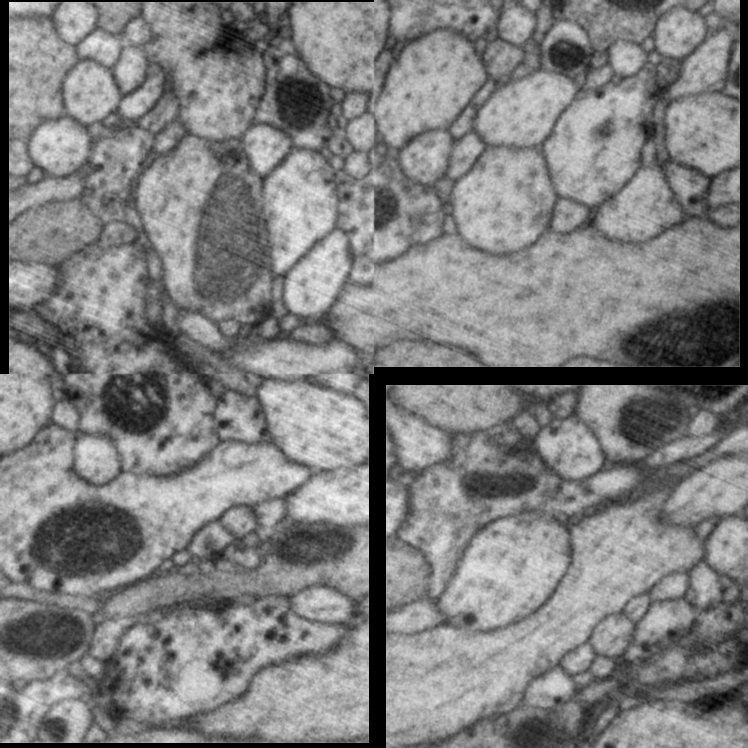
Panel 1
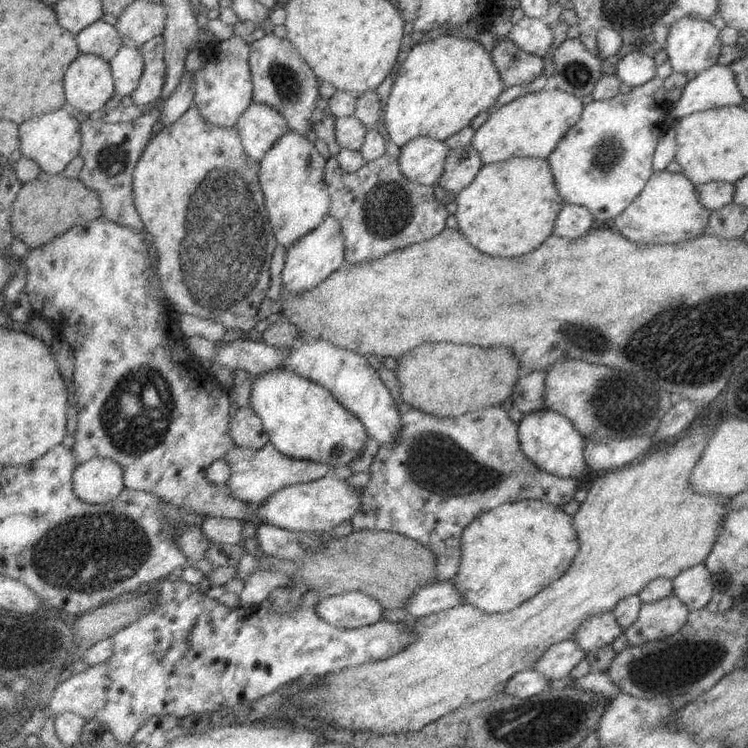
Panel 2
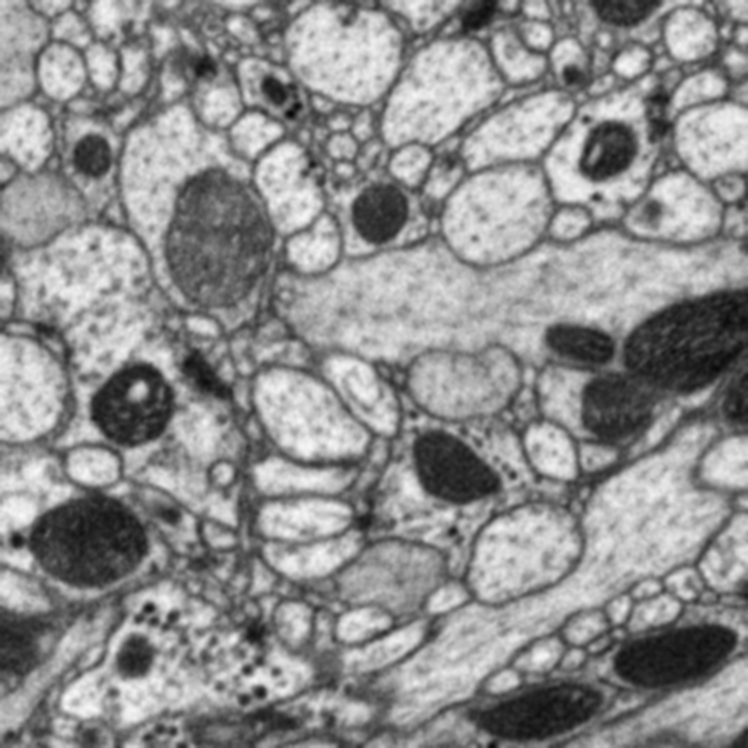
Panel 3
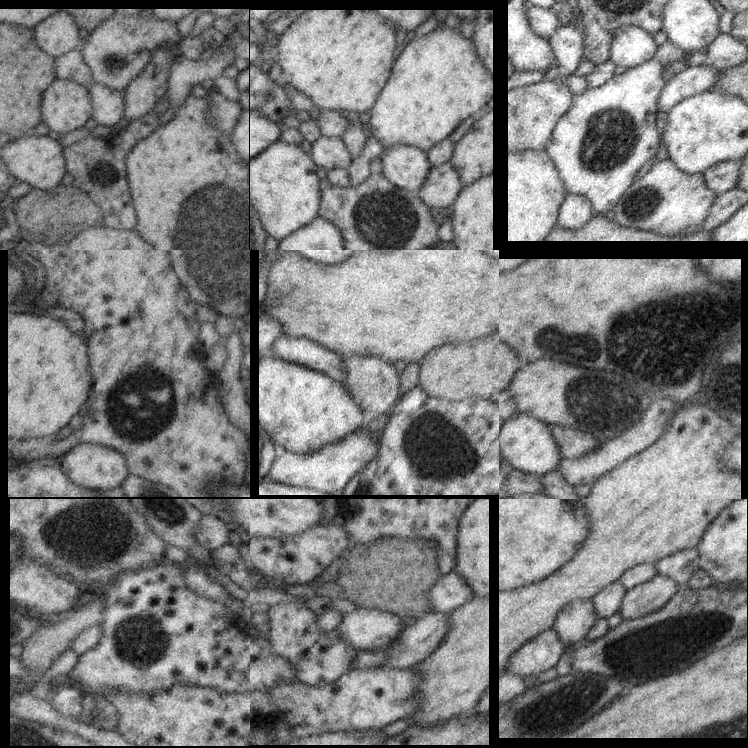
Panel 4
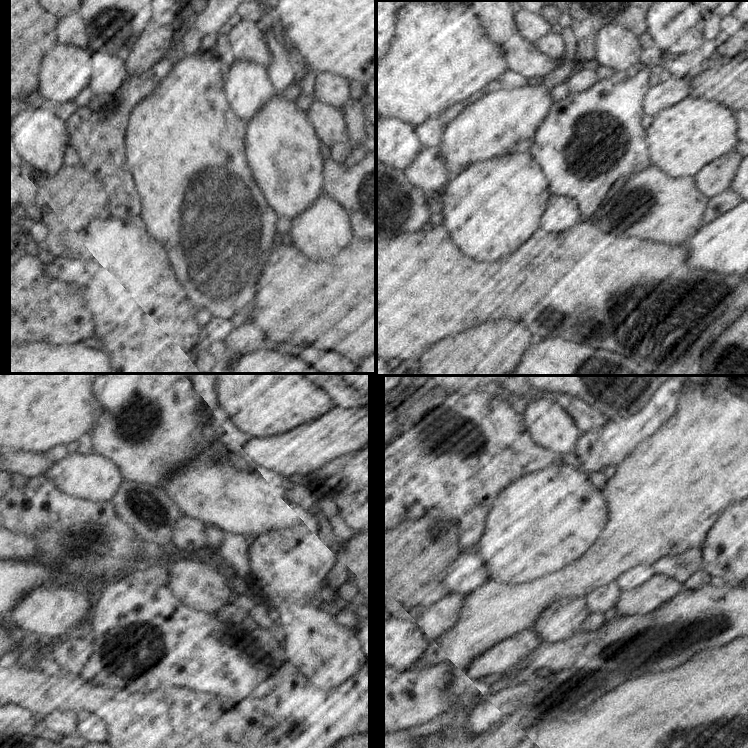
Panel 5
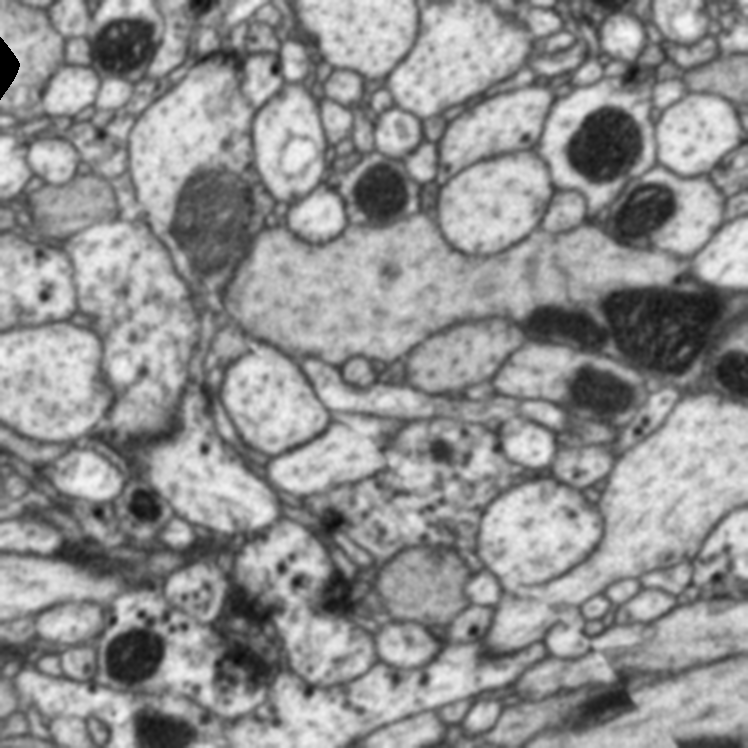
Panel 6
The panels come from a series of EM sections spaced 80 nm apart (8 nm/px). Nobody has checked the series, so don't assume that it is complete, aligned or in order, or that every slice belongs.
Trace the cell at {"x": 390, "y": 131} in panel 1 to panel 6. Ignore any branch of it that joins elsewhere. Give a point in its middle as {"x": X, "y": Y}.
{"x": 465, "y": 44}

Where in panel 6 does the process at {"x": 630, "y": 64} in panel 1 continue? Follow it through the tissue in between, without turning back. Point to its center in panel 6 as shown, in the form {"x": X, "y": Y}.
{"x": 620, "y": 35}

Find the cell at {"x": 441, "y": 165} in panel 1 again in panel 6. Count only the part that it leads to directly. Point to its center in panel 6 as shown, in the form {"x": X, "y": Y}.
{"x": 396, "y": 133}

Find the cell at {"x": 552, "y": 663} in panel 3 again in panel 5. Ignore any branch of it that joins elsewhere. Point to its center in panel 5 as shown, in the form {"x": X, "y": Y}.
{"x": 508, "y": 654}

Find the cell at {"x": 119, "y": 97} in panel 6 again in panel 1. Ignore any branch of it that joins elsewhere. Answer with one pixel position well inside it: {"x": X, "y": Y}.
{"x": 134, "y": 65}

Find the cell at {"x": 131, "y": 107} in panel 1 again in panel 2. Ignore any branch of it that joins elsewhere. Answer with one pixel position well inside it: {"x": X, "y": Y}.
{"x": 151, "y": 90}

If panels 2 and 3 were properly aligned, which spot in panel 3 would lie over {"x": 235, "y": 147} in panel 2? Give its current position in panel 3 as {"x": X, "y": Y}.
{"x": 228, "y": 154}

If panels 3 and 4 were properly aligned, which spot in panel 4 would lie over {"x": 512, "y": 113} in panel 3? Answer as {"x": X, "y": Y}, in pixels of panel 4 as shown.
{"x": 517, "y": 99}

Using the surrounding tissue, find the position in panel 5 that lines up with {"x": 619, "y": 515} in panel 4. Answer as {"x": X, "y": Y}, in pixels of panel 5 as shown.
{"x": 629, "y": 515}

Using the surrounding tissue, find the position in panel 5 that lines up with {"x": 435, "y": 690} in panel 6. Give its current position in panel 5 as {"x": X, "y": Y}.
{"x": 432, "y": 699}

